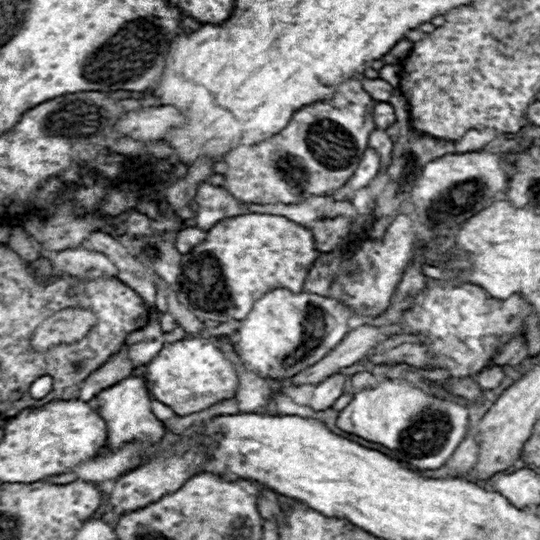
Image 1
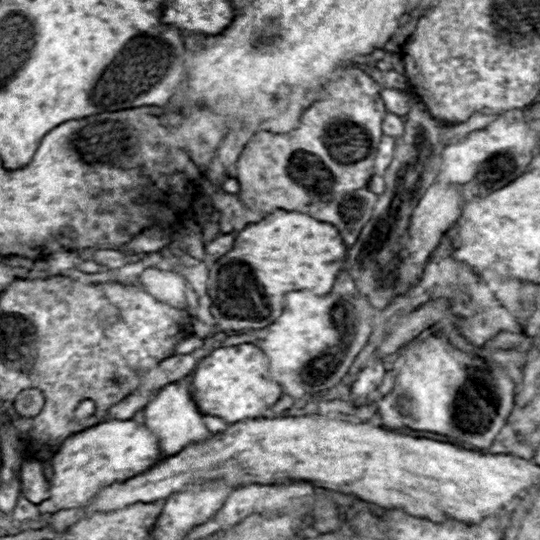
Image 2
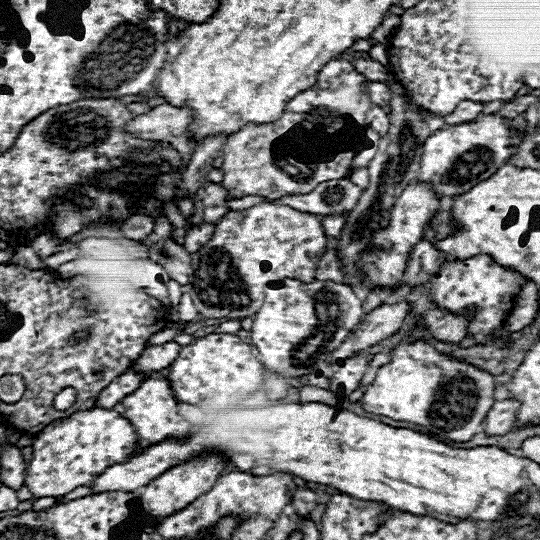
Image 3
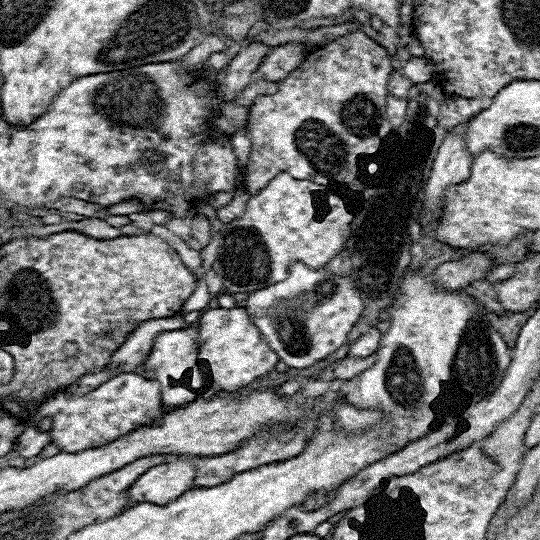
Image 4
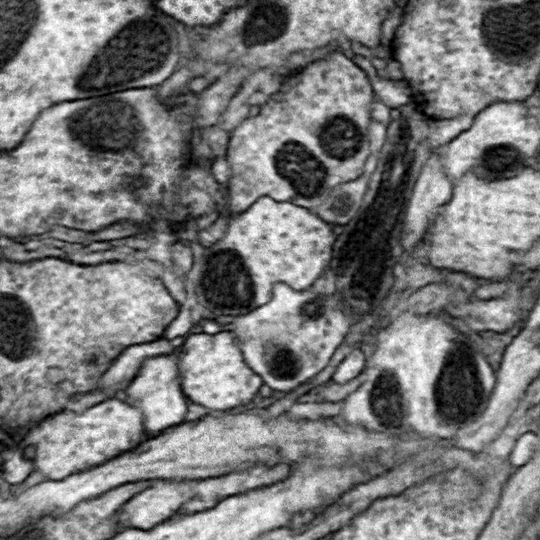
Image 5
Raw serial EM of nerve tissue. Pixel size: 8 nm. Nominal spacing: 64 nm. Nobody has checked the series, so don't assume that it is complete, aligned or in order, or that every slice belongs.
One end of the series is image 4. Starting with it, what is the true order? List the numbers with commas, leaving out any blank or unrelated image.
4, 5, 2, 3, 1

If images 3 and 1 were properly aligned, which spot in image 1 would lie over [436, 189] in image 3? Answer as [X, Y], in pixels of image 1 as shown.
[432, 216]

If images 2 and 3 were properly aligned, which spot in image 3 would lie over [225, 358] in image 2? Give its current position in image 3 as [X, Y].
[206, 347]

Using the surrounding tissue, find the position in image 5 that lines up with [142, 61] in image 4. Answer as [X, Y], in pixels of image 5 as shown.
[122, 86]

